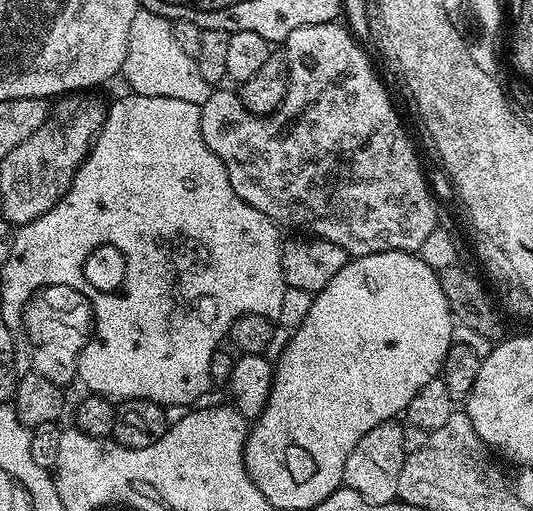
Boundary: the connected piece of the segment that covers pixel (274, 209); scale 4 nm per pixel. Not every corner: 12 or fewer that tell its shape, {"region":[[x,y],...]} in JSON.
{"region":[[343,23],[297,27],[258,117],[201,135],[233,191],[352,258],[440,224],[415,145]]}

